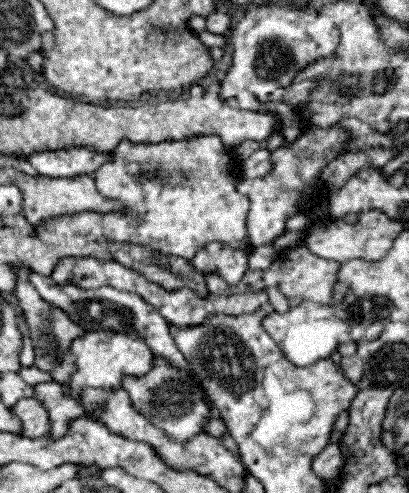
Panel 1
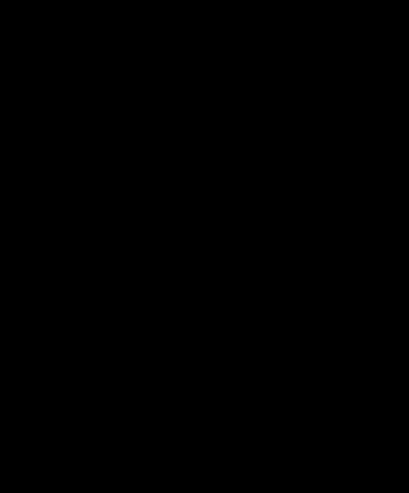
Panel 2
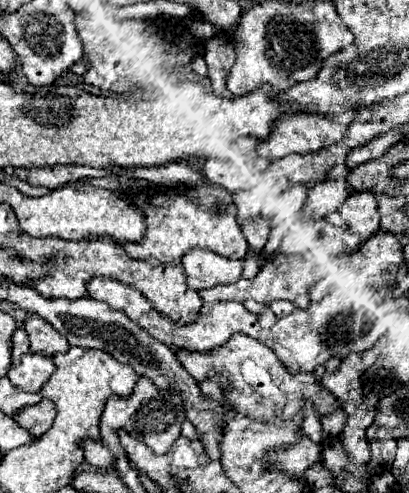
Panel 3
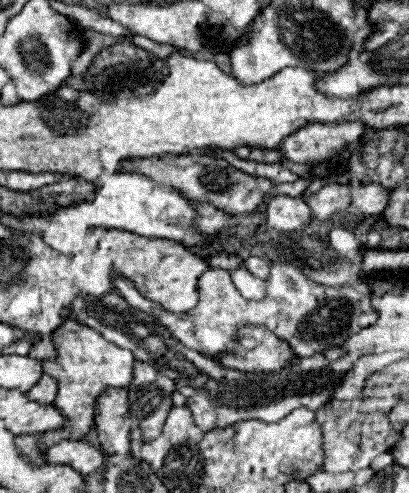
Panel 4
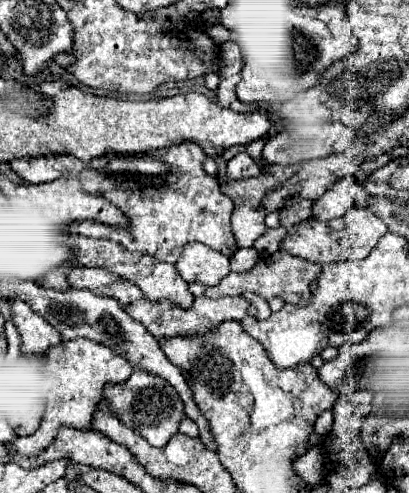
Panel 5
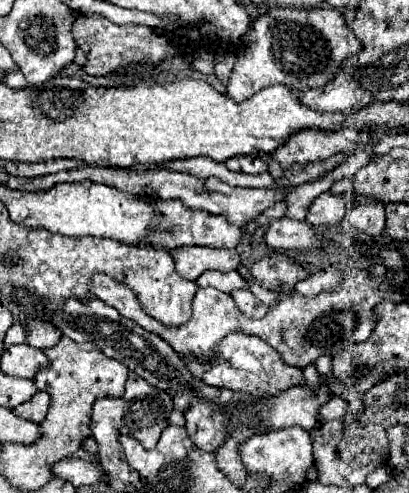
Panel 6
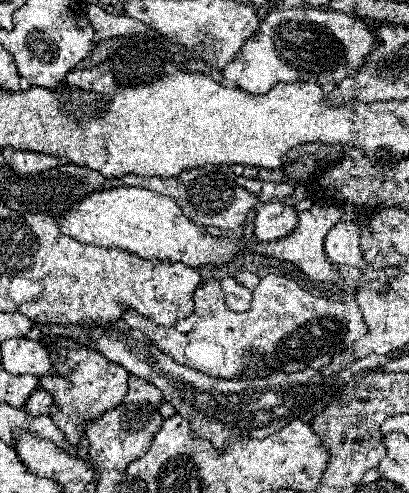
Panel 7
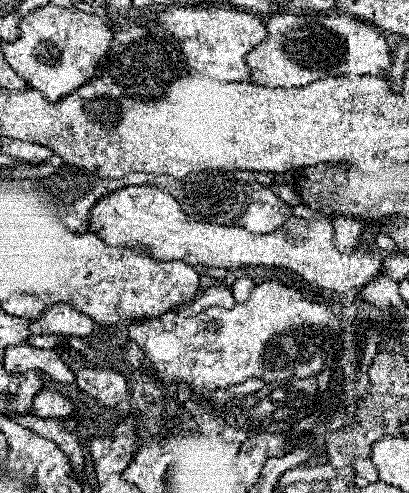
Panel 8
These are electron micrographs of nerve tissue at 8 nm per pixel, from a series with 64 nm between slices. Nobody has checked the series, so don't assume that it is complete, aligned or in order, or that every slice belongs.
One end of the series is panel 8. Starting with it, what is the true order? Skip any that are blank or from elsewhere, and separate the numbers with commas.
8, 7, 4, 6, 3, 5, 1

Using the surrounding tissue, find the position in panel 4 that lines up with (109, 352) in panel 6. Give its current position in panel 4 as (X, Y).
(115, 338)

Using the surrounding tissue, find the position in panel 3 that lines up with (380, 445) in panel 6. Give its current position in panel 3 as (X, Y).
(387, 452)

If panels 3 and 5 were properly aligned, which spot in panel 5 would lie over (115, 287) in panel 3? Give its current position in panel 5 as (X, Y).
(108, 280)

